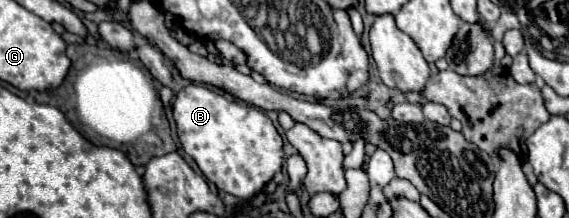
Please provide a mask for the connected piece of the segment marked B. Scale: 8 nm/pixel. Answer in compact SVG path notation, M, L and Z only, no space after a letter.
M205 85L183 87L173 103L177 135L187 155L195 159L201 173L225 193L251 201L273 179L285 161L283 137L273 121L257 107L229 99Z

